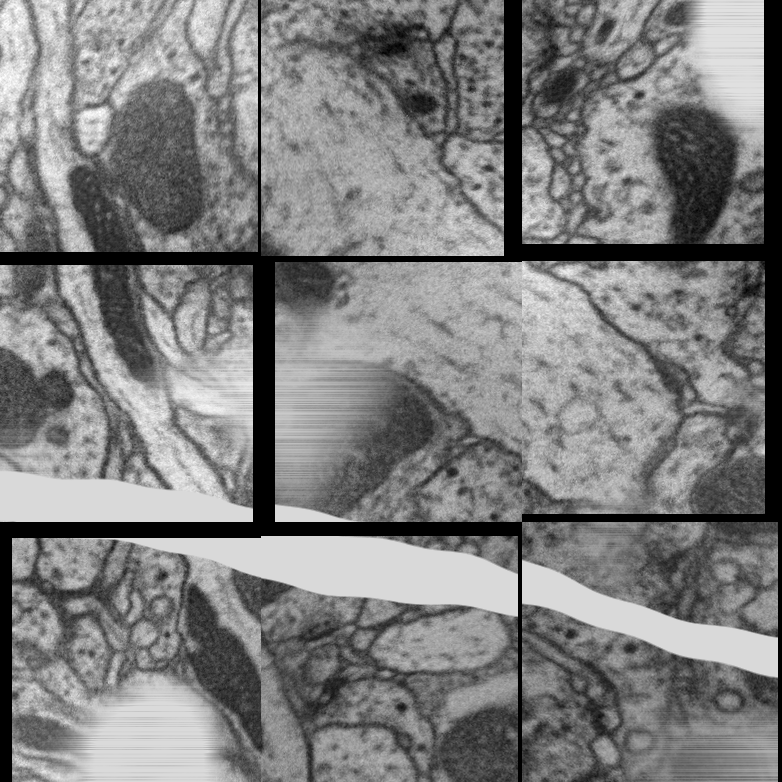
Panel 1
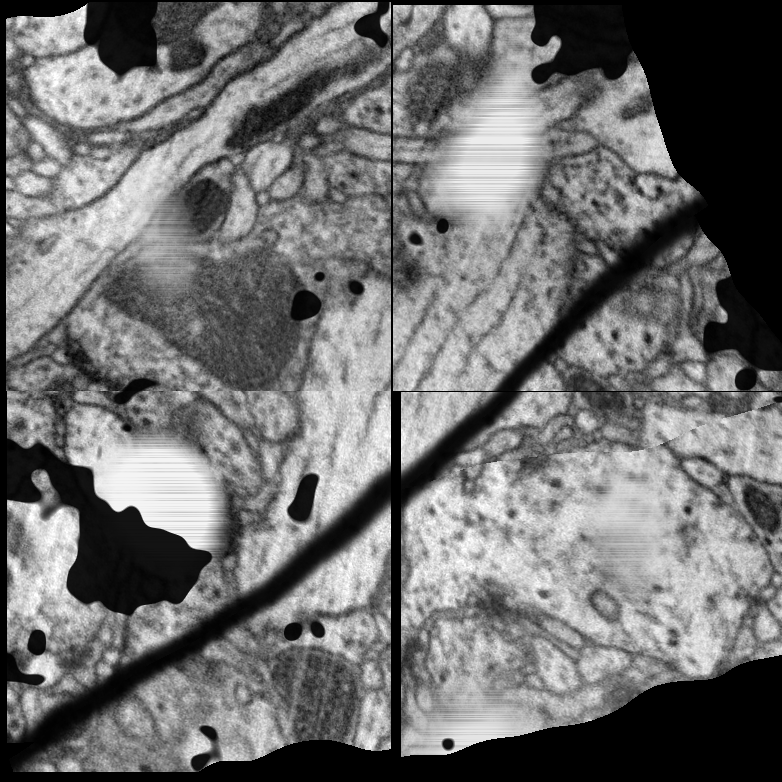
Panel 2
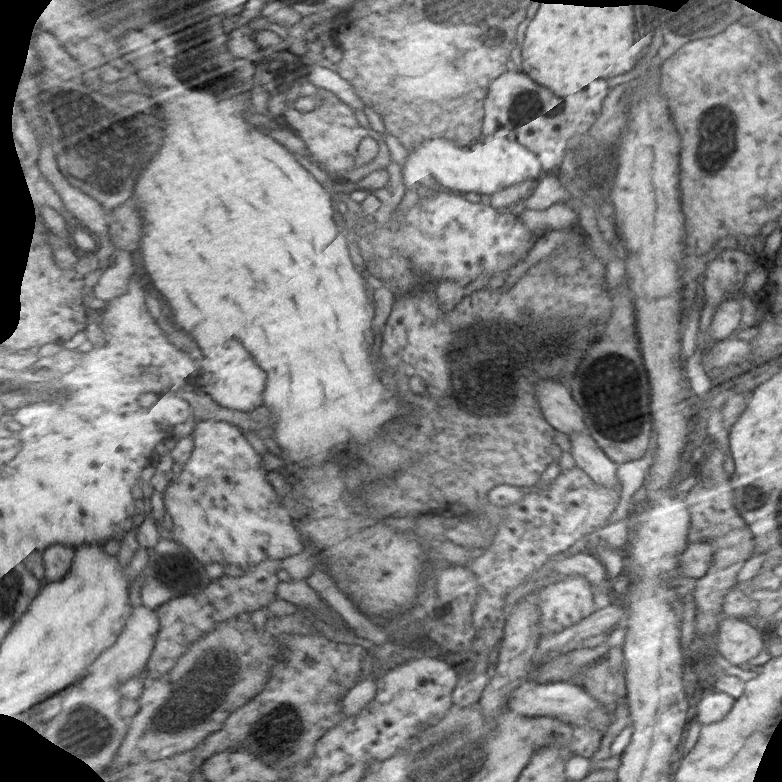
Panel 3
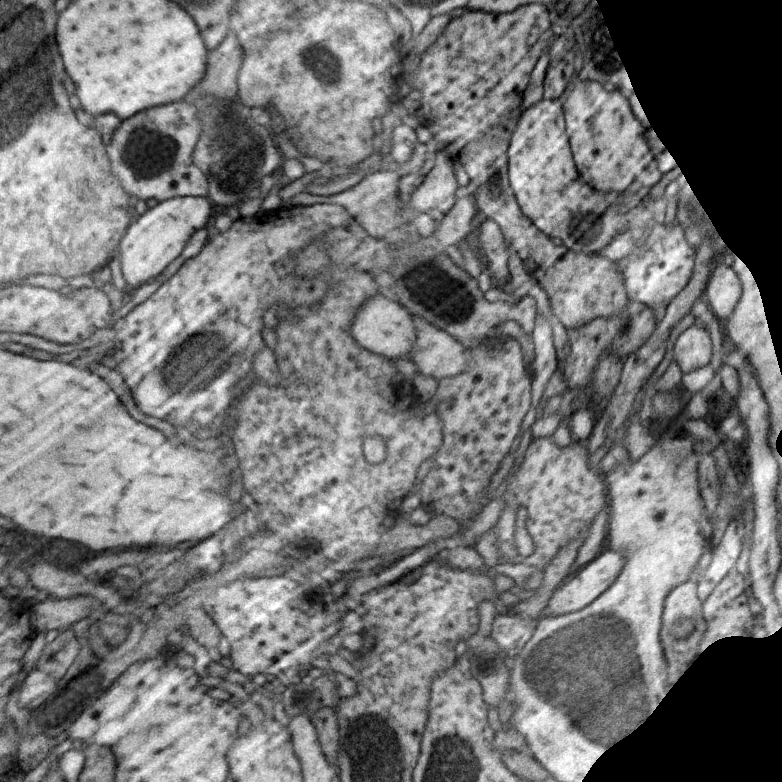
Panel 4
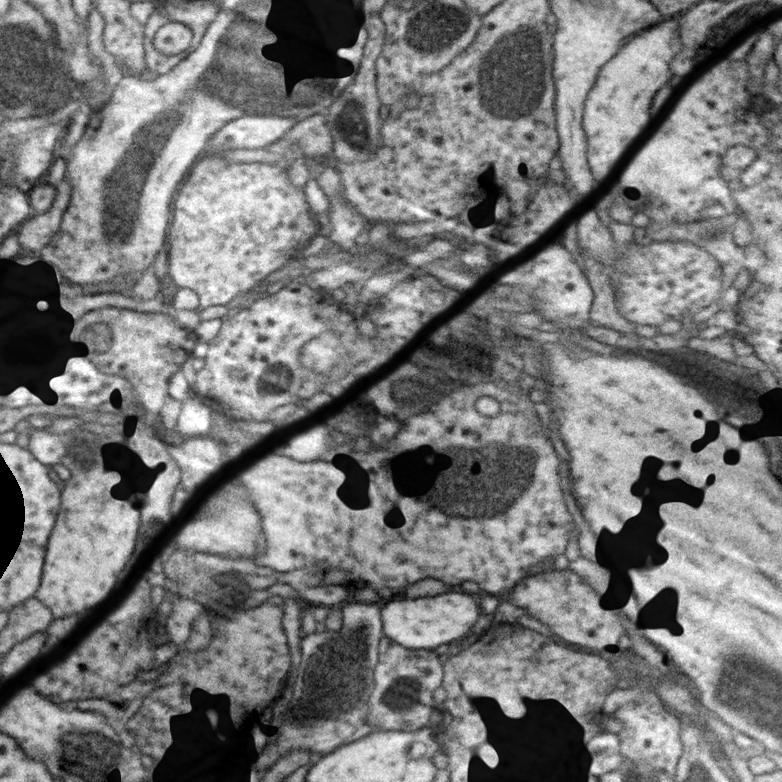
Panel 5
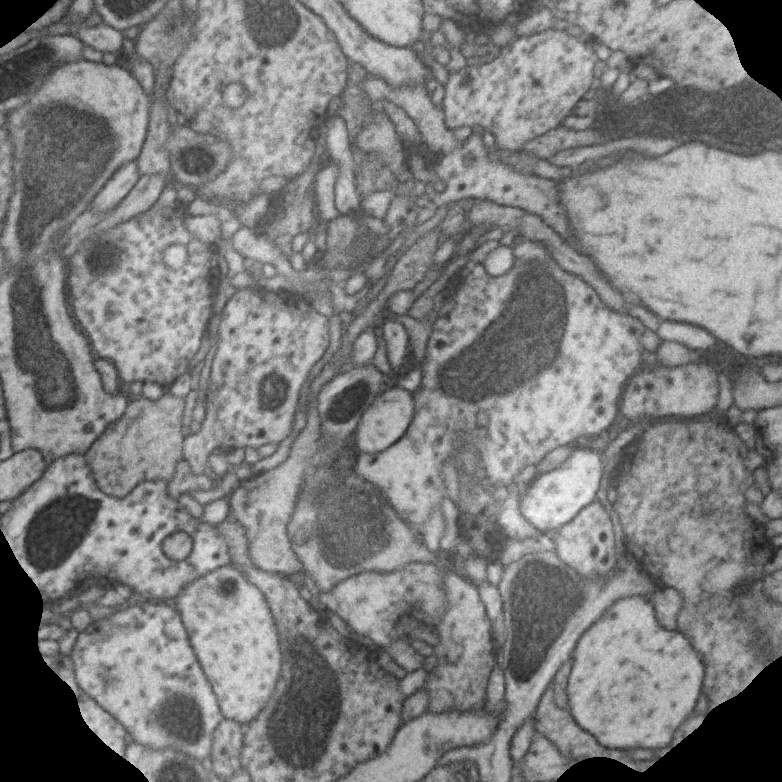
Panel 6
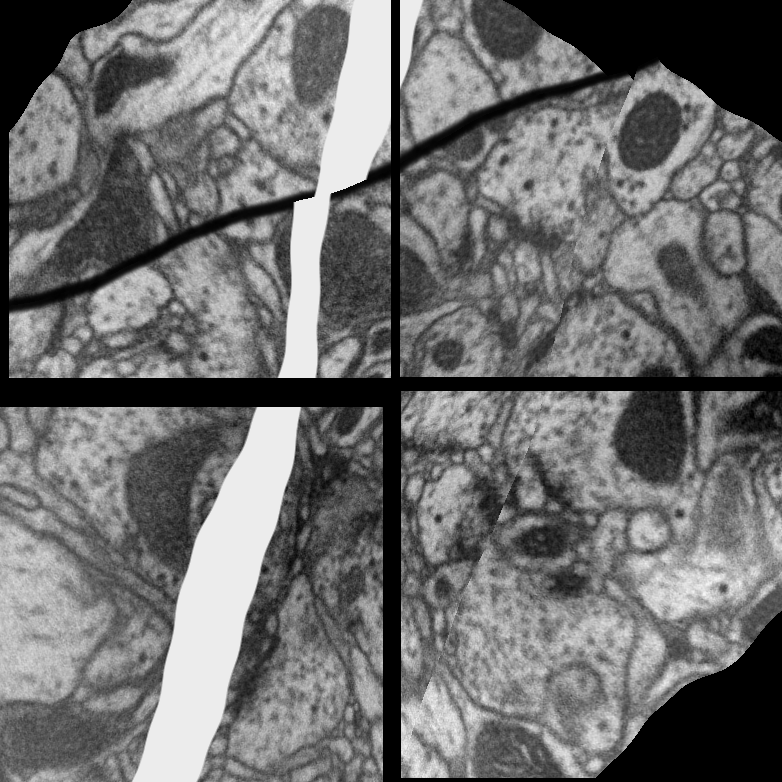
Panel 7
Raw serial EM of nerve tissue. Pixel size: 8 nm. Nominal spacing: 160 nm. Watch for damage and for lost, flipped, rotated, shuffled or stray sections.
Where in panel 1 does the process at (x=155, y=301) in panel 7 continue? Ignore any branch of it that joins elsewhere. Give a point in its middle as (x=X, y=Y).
(x=463, y=640)

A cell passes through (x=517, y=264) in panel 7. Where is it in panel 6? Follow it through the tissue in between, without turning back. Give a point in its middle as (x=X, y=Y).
(x=269, y=341)

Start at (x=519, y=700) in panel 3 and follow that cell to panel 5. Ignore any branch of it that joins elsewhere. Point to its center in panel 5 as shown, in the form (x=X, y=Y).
(x=253, y=131)

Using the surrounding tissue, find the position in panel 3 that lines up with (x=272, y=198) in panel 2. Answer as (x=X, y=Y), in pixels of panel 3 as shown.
(x=578, y=462)

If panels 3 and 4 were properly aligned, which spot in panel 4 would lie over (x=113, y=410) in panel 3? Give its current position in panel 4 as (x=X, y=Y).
(x=133, y=652)

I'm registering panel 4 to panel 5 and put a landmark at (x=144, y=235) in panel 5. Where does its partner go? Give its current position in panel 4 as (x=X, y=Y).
(x=620, y=465)

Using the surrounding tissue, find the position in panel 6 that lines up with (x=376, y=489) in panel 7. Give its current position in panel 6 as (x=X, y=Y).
(x=351, y=287)

